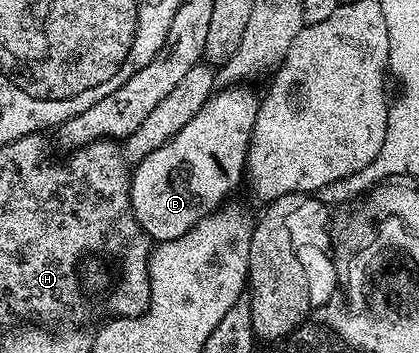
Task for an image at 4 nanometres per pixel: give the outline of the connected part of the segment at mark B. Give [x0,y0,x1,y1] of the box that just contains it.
[130,88,260,242]

